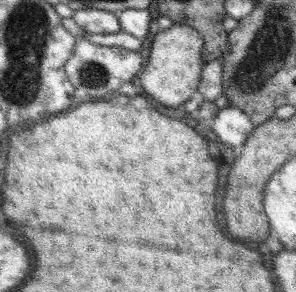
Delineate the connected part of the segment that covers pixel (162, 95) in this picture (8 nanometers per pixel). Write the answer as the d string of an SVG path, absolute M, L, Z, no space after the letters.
M164 24L151 42L151 52L147 65L137 75L143 92L150 94L157 102L168 107L184 105L195 94L205 62L203 62L203 46L205 37L201 30L180 24Z

